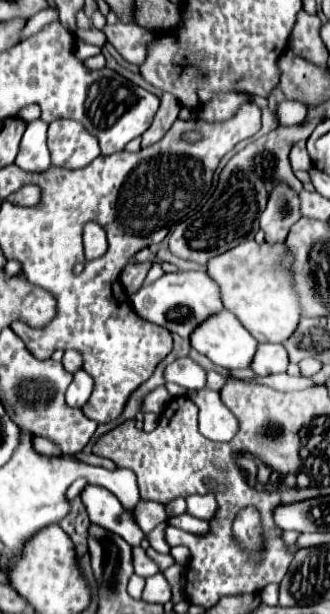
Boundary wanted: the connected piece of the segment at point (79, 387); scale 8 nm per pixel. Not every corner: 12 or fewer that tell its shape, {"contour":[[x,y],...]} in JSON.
{"contour":[[75,372],[67,388],[67,404],[81,408],[93,390],[93,378]]}

